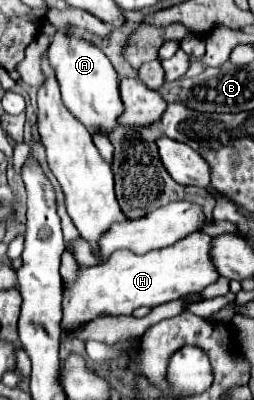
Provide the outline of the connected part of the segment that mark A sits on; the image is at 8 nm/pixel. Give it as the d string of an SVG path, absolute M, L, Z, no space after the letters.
M55 32L53 42L47 50L47 58L51 68L55 70L57 82L61 86L63 104L89 128L105 128L107 132L117 126L117 116L123 112L121 96L119 96L119 78L109 62L109 58L87 38Z

